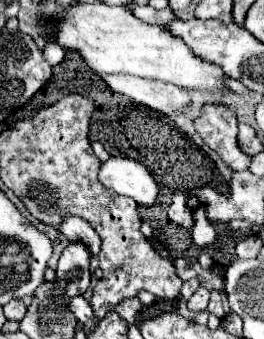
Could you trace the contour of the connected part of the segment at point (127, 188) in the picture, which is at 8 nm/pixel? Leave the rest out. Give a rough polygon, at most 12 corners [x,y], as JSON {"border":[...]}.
{"border":[[112,156],[100,182],[142,206],[154,206],[158,184],[146,166]]}

